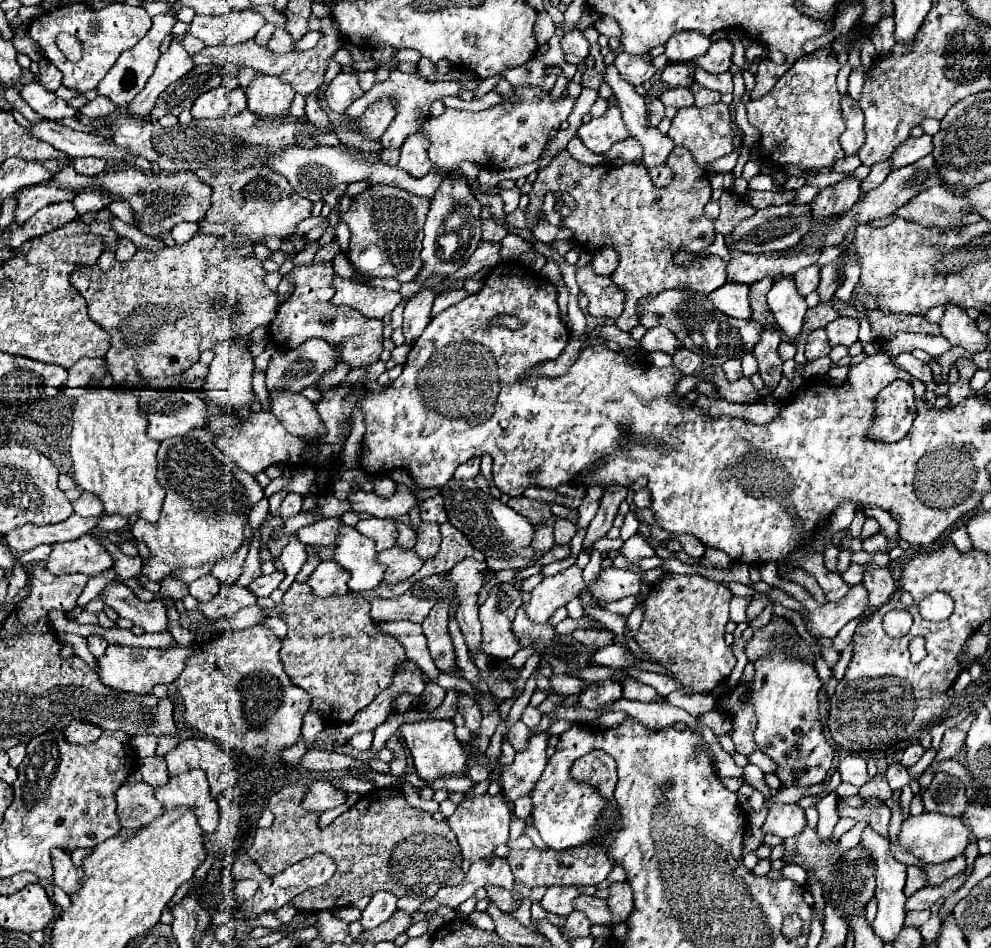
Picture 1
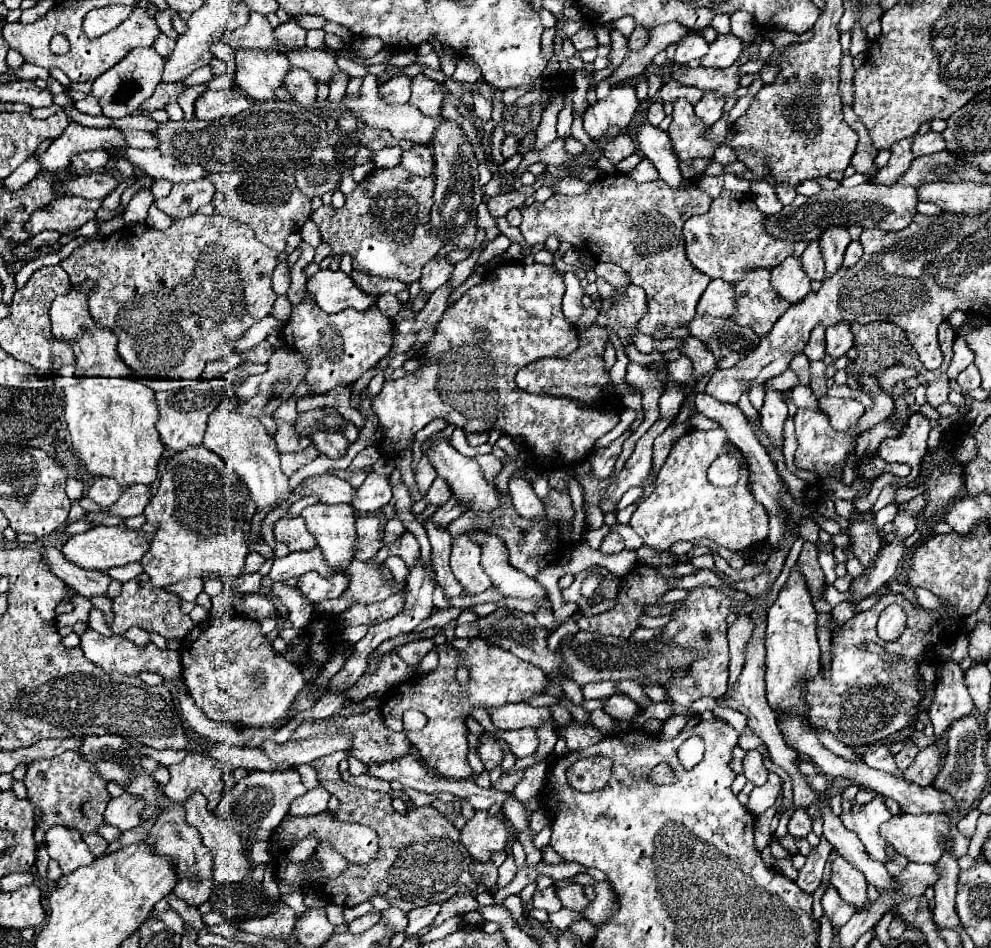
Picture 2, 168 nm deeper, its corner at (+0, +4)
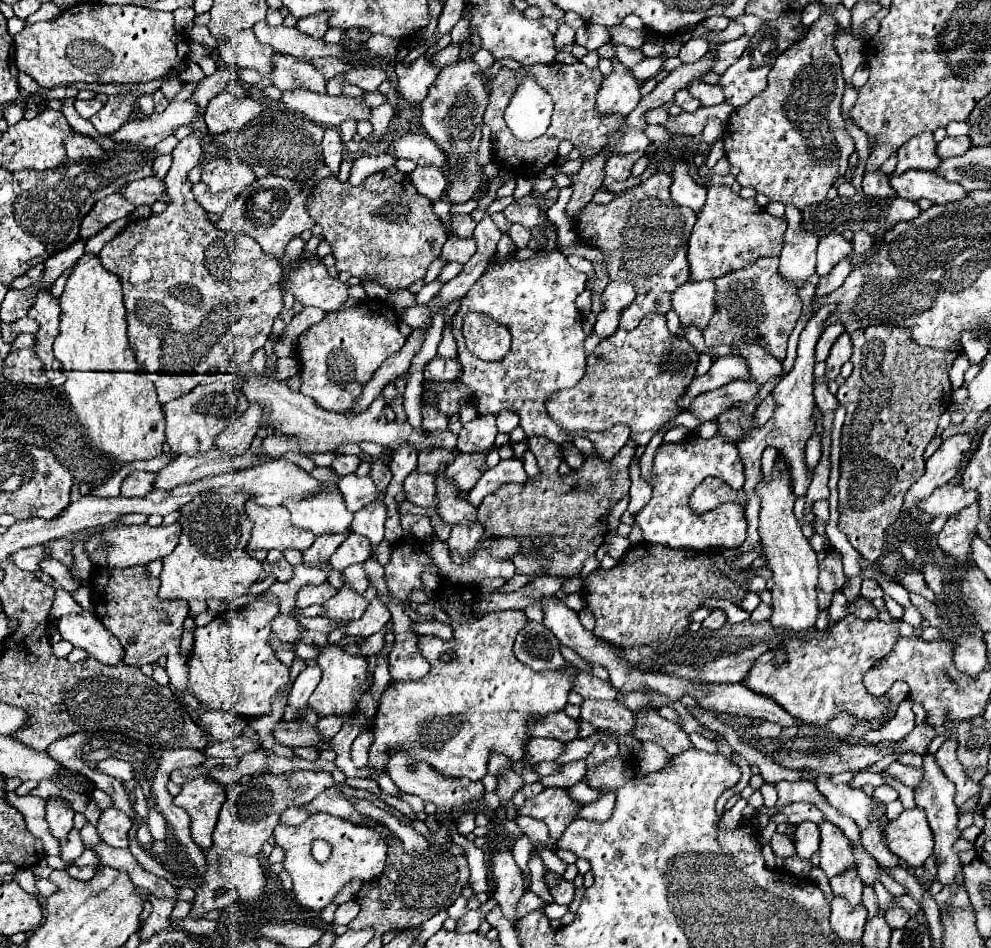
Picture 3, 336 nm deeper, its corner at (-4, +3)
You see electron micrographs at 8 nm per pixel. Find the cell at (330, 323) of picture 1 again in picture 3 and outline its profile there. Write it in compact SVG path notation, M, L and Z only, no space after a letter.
M366 301L352 309L326 313L320 323L308 327L298 337L300 391L314 397L316 403L328 411L348 413L370 375L374 375L390 355L398 353L402 343L406 343L406 337L398 331L398 317L384 301Z

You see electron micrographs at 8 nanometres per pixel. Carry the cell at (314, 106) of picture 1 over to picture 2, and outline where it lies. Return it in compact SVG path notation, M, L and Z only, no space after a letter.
M292 68L290 74L286 76L286 88L292 94L294 102L298 102L300 106L312 108L316 102L316 82L310 74L306 74L306 70L300 68Z

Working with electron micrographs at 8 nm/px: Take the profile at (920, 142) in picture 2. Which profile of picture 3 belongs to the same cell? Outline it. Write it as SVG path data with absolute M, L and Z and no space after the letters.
M946 137L944 141L938 143L938 157L946 159L946 157L958 157L964 155L968 149L972 149L972 141L970 137Z

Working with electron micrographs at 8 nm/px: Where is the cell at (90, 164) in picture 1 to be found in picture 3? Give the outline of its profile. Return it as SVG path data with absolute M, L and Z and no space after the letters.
M72 131L66 137L66 155L70 161L76 159L94 159L94 157L102 157L104 149L88 135L82 135L78 131Z

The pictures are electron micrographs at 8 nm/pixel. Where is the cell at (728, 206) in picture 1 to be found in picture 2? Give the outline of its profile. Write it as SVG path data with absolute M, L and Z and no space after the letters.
M722 192L710 206L708 214L692 216L684 224L684 242L688 260L706 276L738 282L754 268L768 268L782 264L788 256L802 256L808 242L776 240L762 228L764 214L754 206L752 198L736 192Z

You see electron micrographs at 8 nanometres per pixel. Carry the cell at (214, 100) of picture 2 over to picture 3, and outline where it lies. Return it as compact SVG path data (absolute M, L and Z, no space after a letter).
M222 91L208 103L204 121L206 121L208 133L222 135L228 131L240 131L242 127L258 119L260 113L262 113L262 105L252 97L238 99L232 93Z

